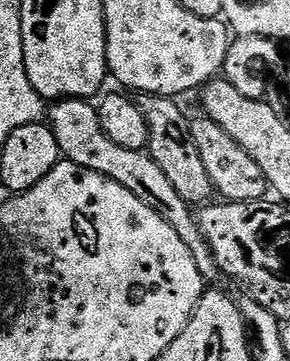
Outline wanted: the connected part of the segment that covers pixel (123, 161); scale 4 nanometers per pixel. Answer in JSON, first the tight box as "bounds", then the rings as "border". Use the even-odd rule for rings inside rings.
{"bounds":[46,99,221,281],"border":[[[61,99],[53,102],[47,112],[46,122],[52,128],[60,154],[67,162],[82,169],[90,169],[90,173],[98,173],[110,181],[118,181],[122,189],[130,189],[130,193],[134,193],[134,197],[138,197],[142,205],[150,205],[150,209],[154,209],[154,213],[158,213],[158,217],[162,217],[162,221],[169,223],[174,233],[182,237],[186,249],[190,249],[190,257],[194,257],[194,265],[198,265],[198,273],[202,273],[205,281],[221,278],[220,266],[196,223],[194,207],[179,196],[147,150],[135,151],[122,149],[122,145],[114,145],[114,141],[110,141],[110,137],[106,137],[102,129],[99,110],[83,99]]]}

